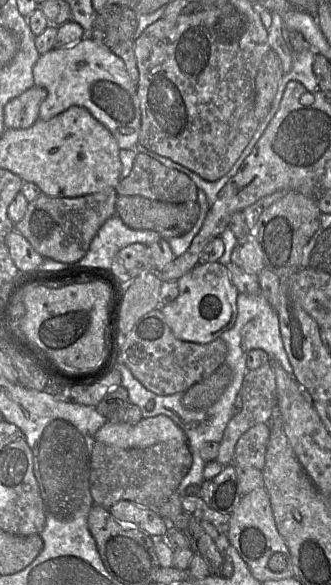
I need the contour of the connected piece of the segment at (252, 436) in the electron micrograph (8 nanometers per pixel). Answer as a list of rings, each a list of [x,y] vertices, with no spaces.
[[[258,423],[250,427],[242,434],[236,444],[233,464],[262,470],[265,464],[269,436],[268,423]]]

